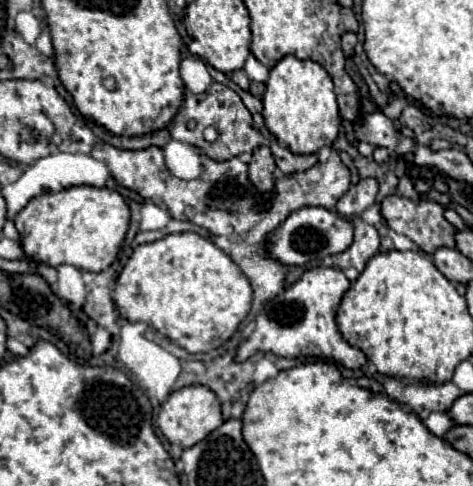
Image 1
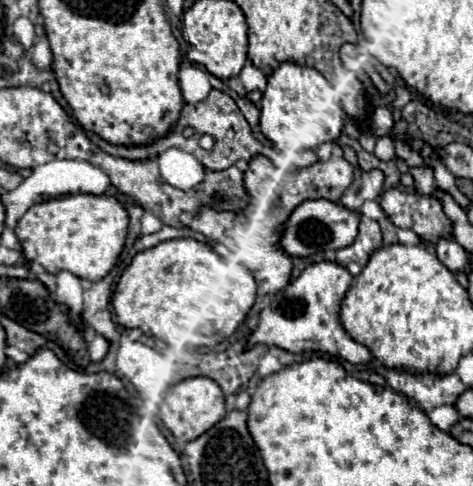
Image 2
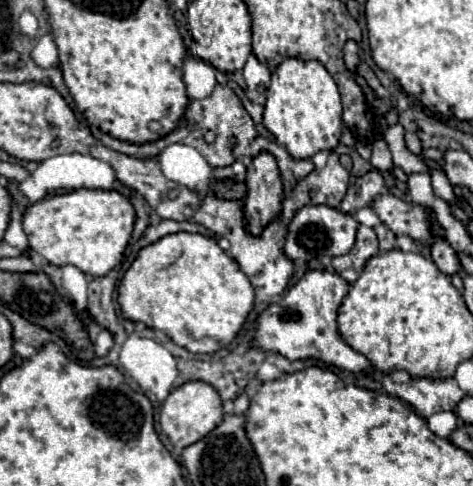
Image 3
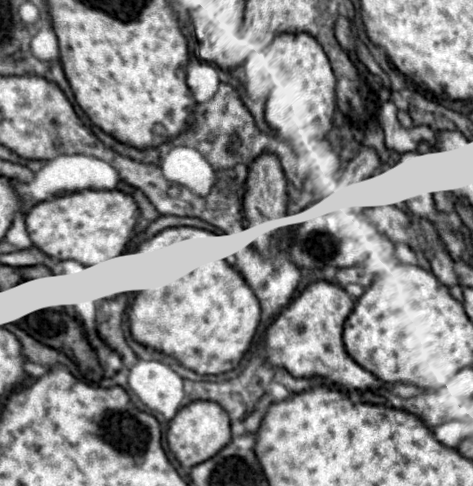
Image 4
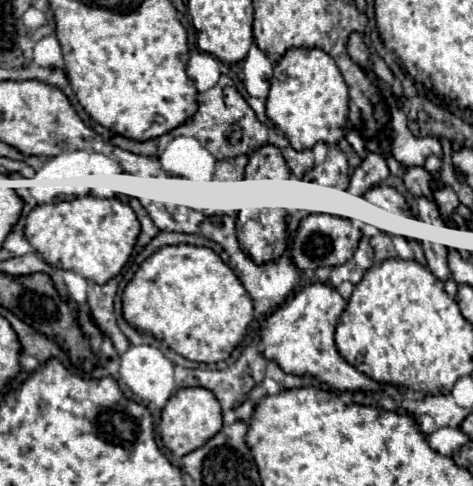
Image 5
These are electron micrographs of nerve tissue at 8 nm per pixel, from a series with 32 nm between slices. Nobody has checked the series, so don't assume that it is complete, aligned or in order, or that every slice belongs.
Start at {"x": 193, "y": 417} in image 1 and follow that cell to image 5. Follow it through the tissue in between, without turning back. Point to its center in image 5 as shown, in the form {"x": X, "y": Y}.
{"x": 192, "y": 417}

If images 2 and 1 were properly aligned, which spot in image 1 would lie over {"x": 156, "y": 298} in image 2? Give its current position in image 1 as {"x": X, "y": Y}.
{"x": 159, "y": 292}

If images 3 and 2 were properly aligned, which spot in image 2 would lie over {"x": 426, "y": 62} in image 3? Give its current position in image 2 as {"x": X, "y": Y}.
{"x": 429, "y": 56}

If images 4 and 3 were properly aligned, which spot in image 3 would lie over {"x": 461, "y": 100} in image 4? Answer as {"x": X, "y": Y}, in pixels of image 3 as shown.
{"x": 469, "y": 121}

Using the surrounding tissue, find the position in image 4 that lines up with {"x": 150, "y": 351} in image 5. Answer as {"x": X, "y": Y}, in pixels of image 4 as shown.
{"x": 159, "y": 366}

